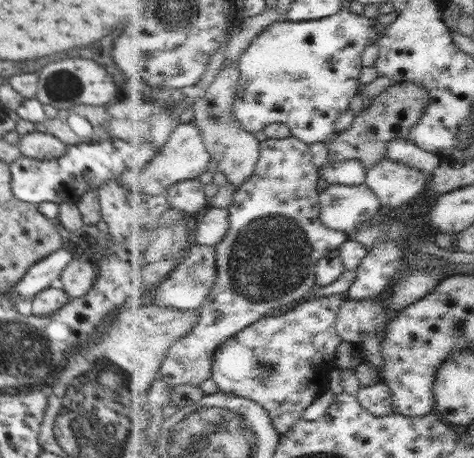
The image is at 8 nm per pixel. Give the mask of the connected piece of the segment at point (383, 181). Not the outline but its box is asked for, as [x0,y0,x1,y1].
[367,158,431,207]

